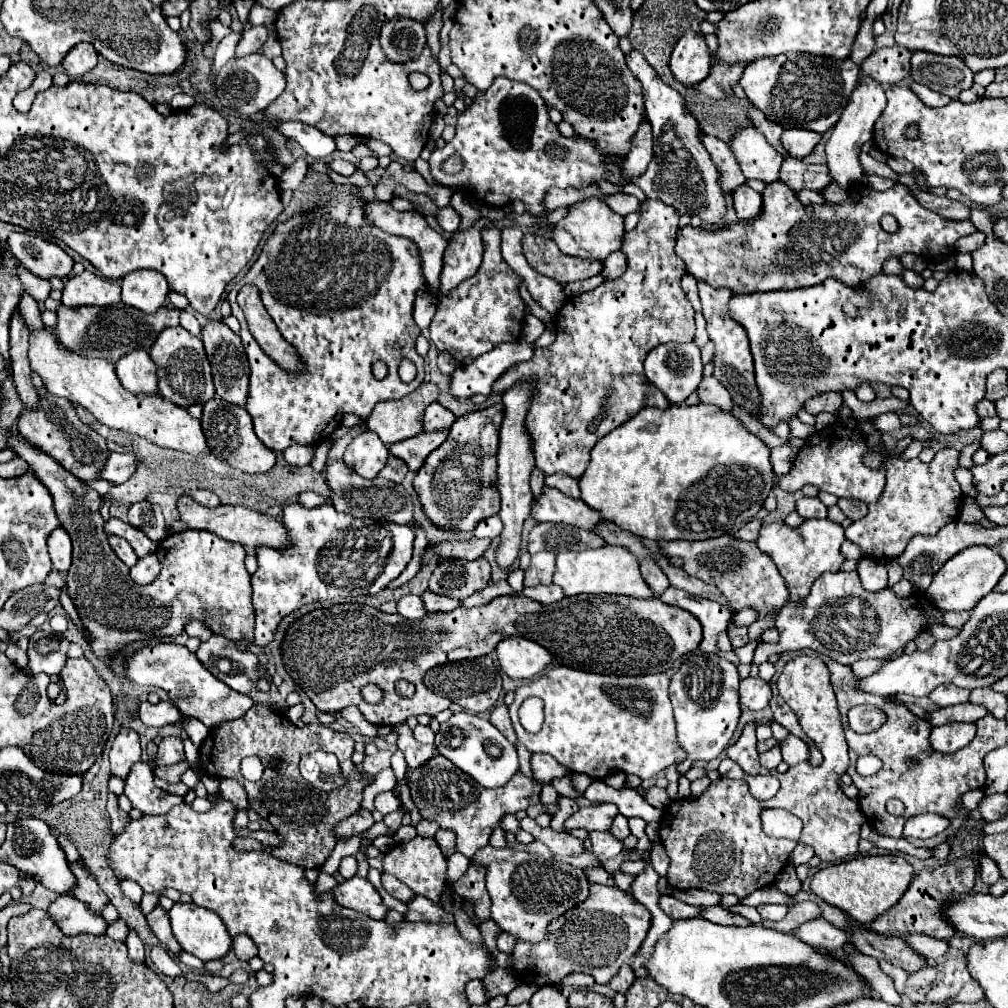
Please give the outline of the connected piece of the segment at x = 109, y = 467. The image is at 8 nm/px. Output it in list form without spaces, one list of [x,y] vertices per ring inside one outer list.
[[[110,453],[106,465],[102,467],[100,479],[110,481],[112,485],[122,485],[136,471],[136,457],[130,453]]]

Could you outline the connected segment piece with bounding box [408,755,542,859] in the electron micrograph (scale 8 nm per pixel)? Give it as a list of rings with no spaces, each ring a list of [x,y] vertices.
[[[442,755],[432,757],[426,765],[412,771],[408,777],[412,781],[412,785],[410,785],[412,799],[414,799],[416,807],[420,809],[422,817],[438,821],[440,827],[444,827],[444,829],[456,831],[456,835],[458,835],[456,851],[460,851],[468,859],[474,857],[478,847],[488,845],[488,839],[490,839],[492,831],[496,829],[498,821],[502,819],[502,815],[524,811],[530,805],[538,805],[540,791],[542,791],[542,785],[534,783],[522,771],[518,771],[504,787],[498,787],[498,789],[480,787],[472,777],[462,773],[458,767],[454,767],[450,761],[446,761],[446,757],[442,757]]]

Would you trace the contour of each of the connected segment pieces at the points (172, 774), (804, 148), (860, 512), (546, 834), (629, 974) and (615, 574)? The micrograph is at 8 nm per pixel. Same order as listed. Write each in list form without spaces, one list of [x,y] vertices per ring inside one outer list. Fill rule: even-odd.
[[[176,763],[176,765],[170,765],[170,767],[156,767],[156,775],[168,783],[178,783],[180,781],[180,775],[188,769],[188,763]]]
[[[786,129],[782,133],[782,147],[796,159],[804,159],[812,153],[816,143],[822,139],[820,133],[802,131],[802,129]]]
[[[840,499],[840,501],[838,501],[838,507],[840,507],[840,509],[844,511],[844,515],[846,515],[848,519],[852,519],[852,521],[862,519],[862,517],[868,513],[866,503],[862,503],[862,501],[858,501],[858,499]]]
[[[524,817],[520,821],[520,827],[524,831],[528,831],[530,835],[534,835],[534,839],[548,845],[548,849],[554,855],[580,855],[584,851],[584,843],[580,839],[576,839],[574,835],[564,833],[564,831],[554,831],[552,827],[540,827],[530,817]]]
[[[622,965],[620,971],[616,973],[616,977],[610,979],[608,987],[614,989],[614,991],[618,991],[618,993],[626,993],[630,989],[632,981],[634,981],[634,971],[630,969],[630,965]]]
[[[606,545],[600,549],[560,553],[556,557],[554,583],[562,587],[564,595],[610,593],[610,595],[630,595],[630,597],[642,597],[642,599],[648,599],[654,595],[640,575],[638,557],[620,545]]]

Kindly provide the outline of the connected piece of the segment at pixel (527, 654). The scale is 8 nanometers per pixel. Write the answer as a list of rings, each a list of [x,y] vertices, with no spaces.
[[[508,637],[498,643],[496,651],[502,671],[512,679],[532,679],[552,663],[548,649],[524,637]]]

